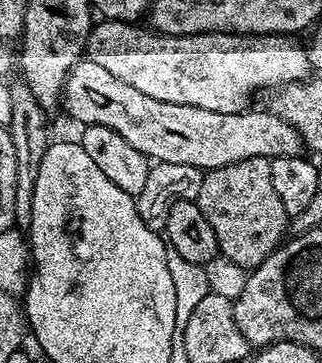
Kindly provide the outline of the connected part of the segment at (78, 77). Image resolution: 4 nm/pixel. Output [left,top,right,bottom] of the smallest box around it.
[62,60,306,172]

